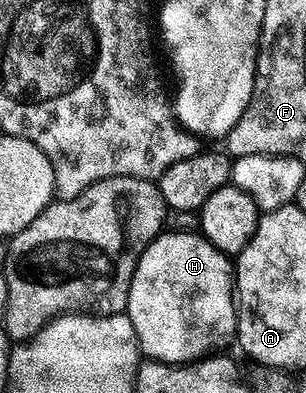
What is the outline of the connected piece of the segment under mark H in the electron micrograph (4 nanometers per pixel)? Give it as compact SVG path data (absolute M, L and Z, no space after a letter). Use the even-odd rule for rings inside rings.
M163 231L144 250L134 271L124 315L136 330L138 347L147 361L160 364L189 364L219 350L226 350L238 331L238 309L234 290L231 257L212 246L206 237L195 232Z

